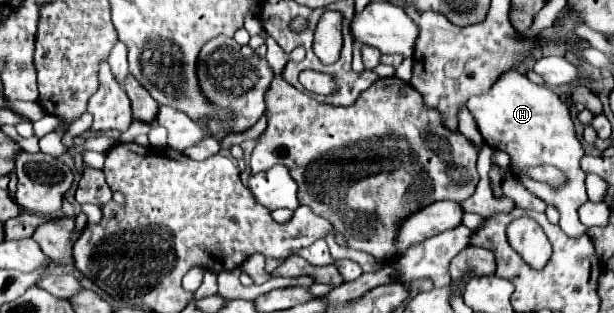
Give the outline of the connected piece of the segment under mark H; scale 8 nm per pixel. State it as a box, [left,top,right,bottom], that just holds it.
[467,70,587,236]

